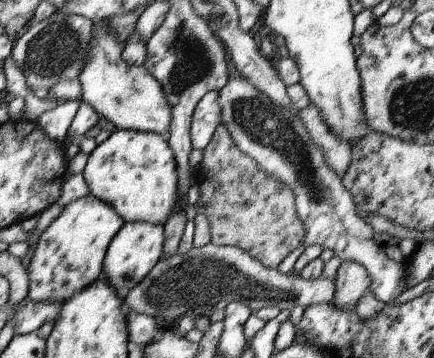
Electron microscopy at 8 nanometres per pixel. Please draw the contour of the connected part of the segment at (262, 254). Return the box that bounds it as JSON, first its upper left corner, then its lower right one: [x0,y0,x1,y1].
[194,123,306,269]

